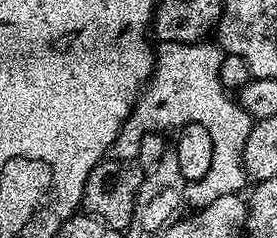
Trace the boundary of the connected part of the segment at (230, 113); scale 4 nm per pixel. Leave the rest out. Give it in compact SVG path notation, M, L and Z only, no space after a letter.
M217 42L164 43L157 48L154 57L154 73L150 82L139 94L138 101L130 111L130 117L122 126L112 148L113 158L119 161L137 160L140 141L148 133L166 133L195 123L204 125L212 137L212 169L208 169L205 182L210 183L207 195L191 194L189 206L197 209L207 207L211 199L239 194L248 183L242 164L242 150L248 141L252 126L249 113L228 94L220 81L220 65L224 52Z

